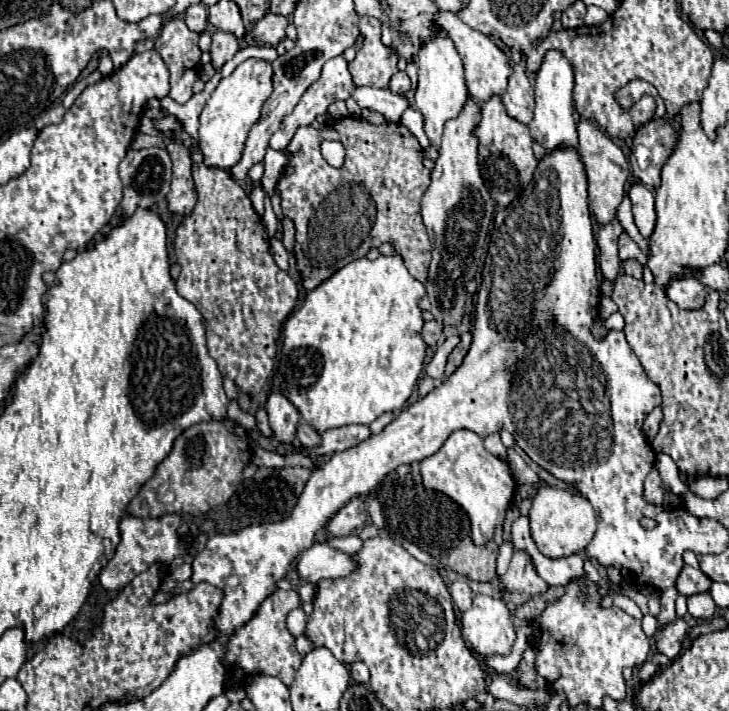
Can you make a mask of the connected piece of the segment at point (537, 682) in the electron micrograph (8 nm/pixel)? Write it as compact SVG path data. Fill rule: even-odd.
M527 649L525 655L523 655L523 661L519 663L521 685L525 685L529 689L545 689L547 687L547 681L537 673L535 659L537 659L537 651L535 649Z

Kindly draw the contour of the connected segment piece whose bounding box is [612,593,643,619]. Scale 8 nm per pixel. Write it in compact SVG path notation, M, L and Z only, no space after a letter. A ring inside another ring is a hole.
M615 593L613 595L613 604L616 605L617 607L623 609L627 614L637 618L637 619L642 619L643 614L640 610L640 608L637 606L637 604L630 599L628 596L624 596L621 593Z

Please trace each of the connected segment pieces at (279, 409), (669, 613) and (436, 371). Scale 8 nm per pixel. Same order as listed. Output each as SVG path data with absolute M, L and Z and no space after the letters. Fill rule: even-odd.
M271 393L267 399L267 415L269 425L273 429L273 437L281 443L293 443L297 437L297 425L299 425L299 413L281 397L281 393Z
M669 587L661 591L661 613L659 613L659 623L667 625L675 621L675 599L677 599L677 589Z
M455 335L455 337L449 337L439 349L437 349L437 353L433 355L433 359L431 359L431 363L427 365L427 375L429 377L433 377L433 379L443 379L443 373L445 373L445 363L447 363L447 357L449 357L449 353L453 351L453 347L460 342L460 336Z

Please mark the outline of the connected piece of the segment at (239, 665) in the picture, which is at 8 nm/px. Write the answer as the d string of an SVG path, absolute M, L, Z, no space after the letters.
M277 589L261 603L253 619L247 625L243 625L235 635L231 635L231 639L227 641L227 653L225 653L225 663L229 667L229 681L235 681L235 685L245 685L245 679L249 675L265 673L265 675L279 677L285 685L293 683L293 675L301 665L301 655L295 649L295 637L289 633L285 621L289 611L297 609L299 605L301 601L297 591Z

